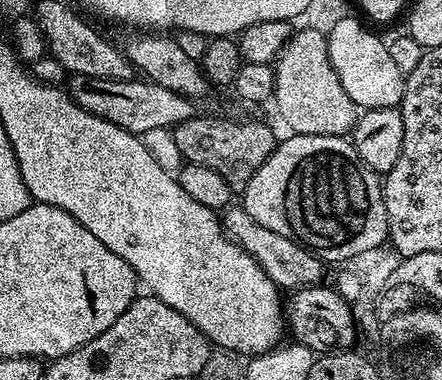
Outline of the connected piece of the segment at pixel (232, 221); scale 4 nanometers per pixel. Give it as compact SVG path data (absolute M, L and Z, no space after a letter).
M243 208L232 209L225 209L222 214L225 234L250 256L254 256L254 260L266 272L266 276L270 276L270 280L281 291L295 292L304 286L318 286L325 281L326 263L323 258L286 236L278 236L278 232L270 232L270 228L262 228L262 224L254 221Z

